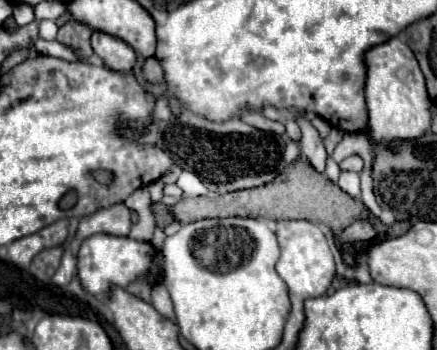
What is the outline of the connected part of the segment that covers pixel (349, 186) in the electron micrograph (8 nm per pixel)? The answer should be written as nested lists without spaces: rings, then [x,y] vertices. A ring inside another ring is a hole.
[[[341,173],[339,183],[337,183],[347,195],[351,195],[353,199],[361,197],[361,187],[359,187],[359,175],[357,173]]]

